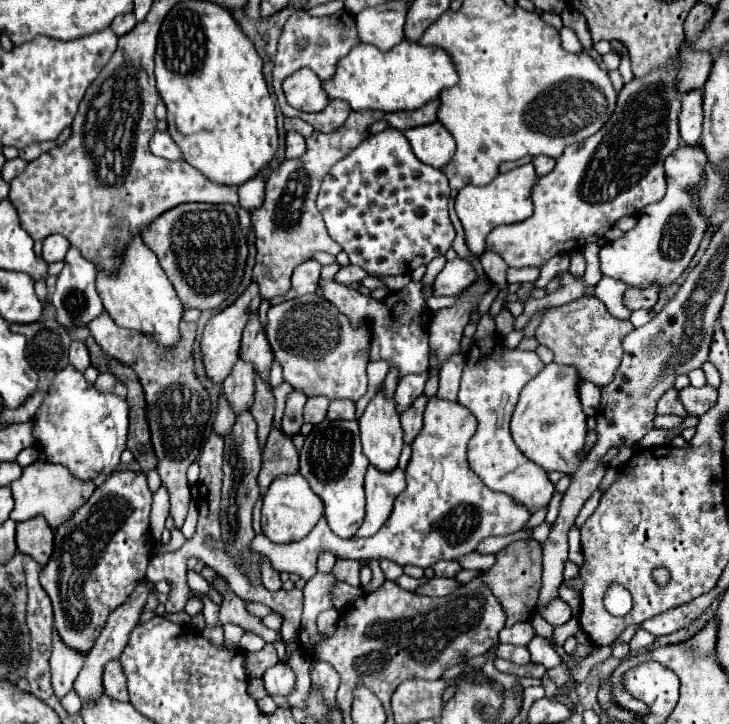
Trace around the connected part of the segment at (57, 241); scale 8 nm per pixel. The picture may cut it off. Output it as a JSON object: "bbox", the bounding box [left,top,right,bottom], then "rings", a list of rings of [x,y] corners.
{"bbox":[43,234,71,264],"rings":[[[57,234],[47,236],[47,240],[43,242],[43,260],[47,264],[63,260],[65,258],[65,252],[69,250],[69,246],[71,246],[69,240],[63,238],[63,236],[57,236]]]}

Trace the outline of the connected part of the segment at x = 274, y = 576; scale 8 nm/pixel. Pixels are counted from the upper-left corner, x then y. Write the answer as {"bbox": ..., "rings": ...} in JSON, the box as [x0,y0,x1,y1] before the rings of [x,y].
{"bbox":[261,555,283,592],"rings":[[[262,555],[261,561],[261,579],[264,587],[271,592],[282,589],[283,583],[280,579],[280,573],[271,566],[271,562],[265,555]]]}

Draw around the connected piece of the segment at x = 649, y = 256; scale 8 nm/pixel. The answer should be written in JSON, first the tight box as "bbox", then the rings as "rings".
{"bbox":[599,144,705,288],"rings":[[[683,144],[665,160],[667,194],[663,200],[641,210],[639,222],[633,230],[601,248],[599,266],[603,276],[621,280],[633,288],[649,288],[651,284],[667,288],[685,272],[705,234],[705,220],[691,206],[691,190],[701,182],[705,160],[701,146],[689,148]]]}

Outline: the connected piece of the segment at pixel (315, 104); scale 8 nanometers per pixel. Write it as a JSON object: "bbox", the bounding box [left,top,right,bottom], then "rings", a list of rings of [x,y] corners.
{"bbox":[283,68,327,112],"rings":[[[301,68],[293,72],[283,82],[283,92],[287,102],[301,112],[321,112],[327,106],[321,80],[309,68]]]}

